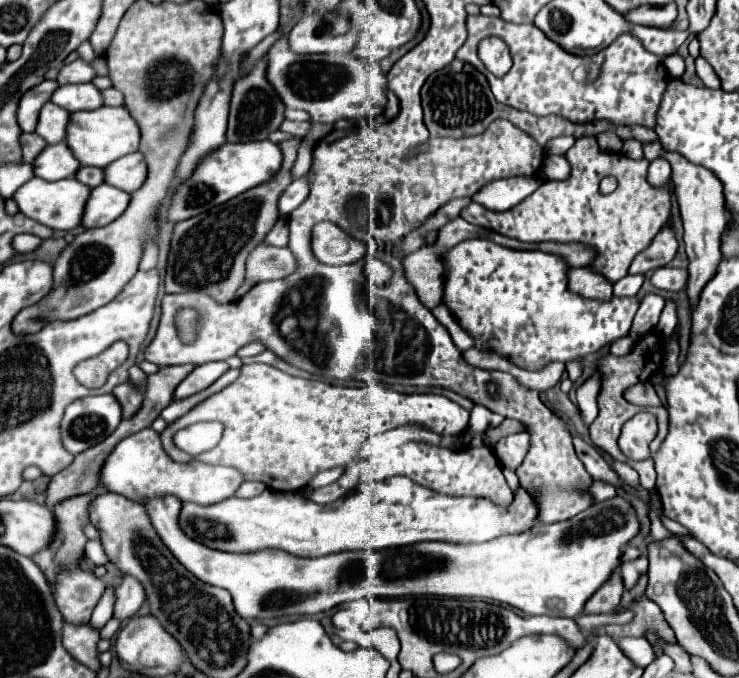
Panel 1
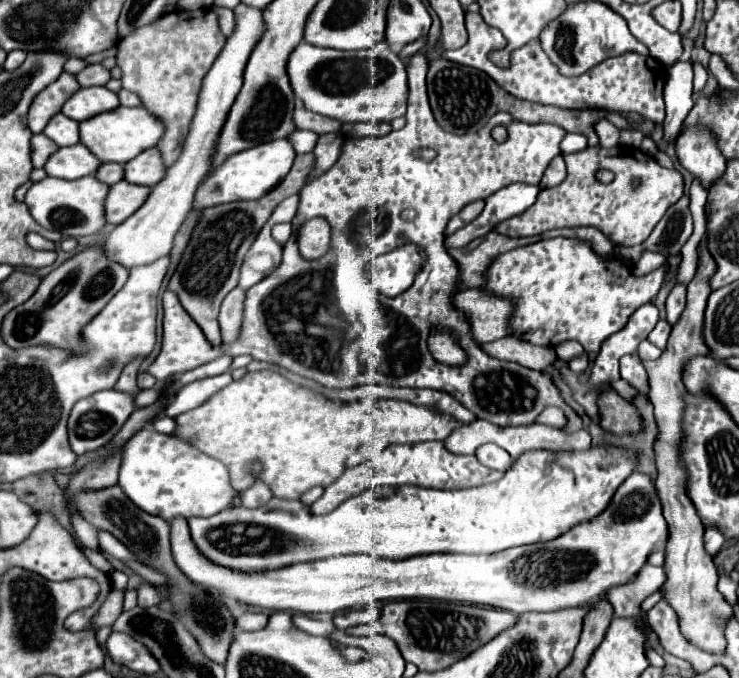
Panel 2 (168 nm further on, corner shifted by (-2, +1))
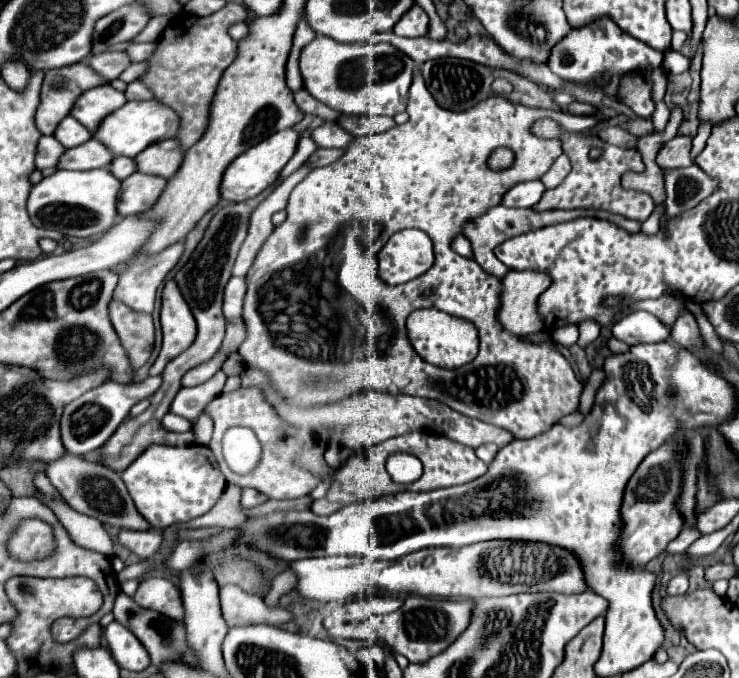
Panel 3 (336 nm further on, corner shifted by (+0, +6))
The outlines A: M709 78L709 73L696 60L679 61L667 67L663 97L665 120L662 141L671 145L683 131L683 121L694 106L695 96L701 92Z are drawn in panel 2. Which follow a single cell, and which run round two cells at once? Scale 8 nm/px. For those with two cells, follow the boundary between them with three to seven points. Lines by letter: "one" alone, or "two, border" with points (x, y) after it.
A: two, border (691, 61), (691, 90), (695, 95)

